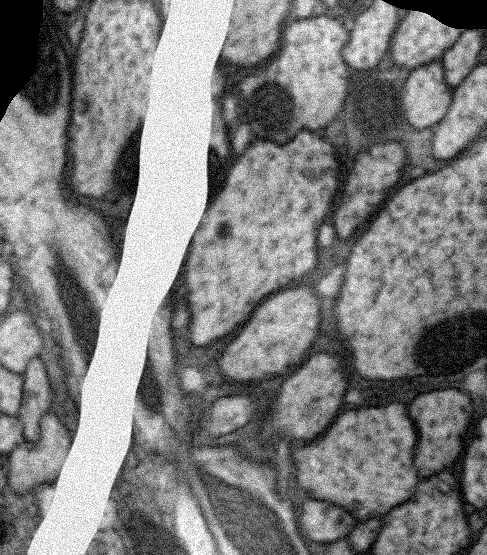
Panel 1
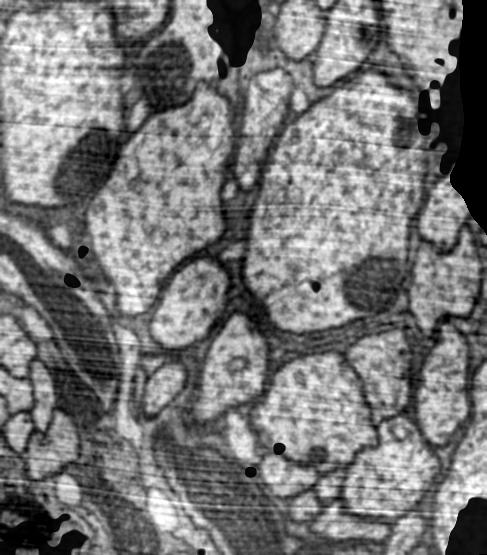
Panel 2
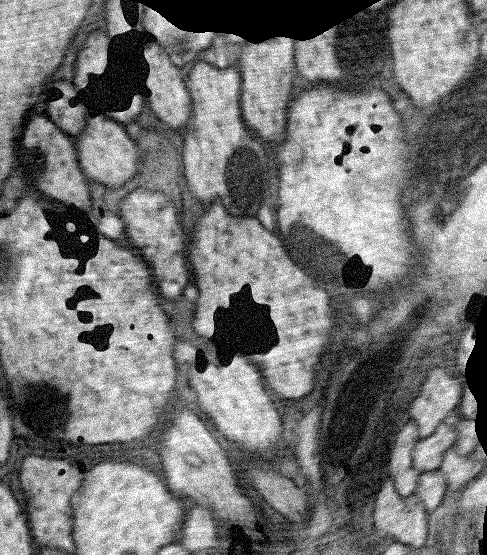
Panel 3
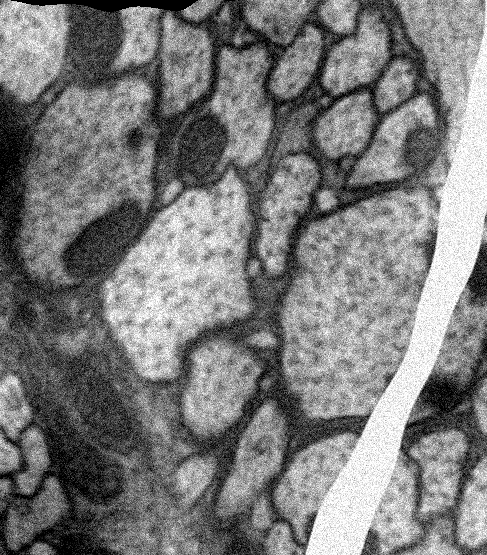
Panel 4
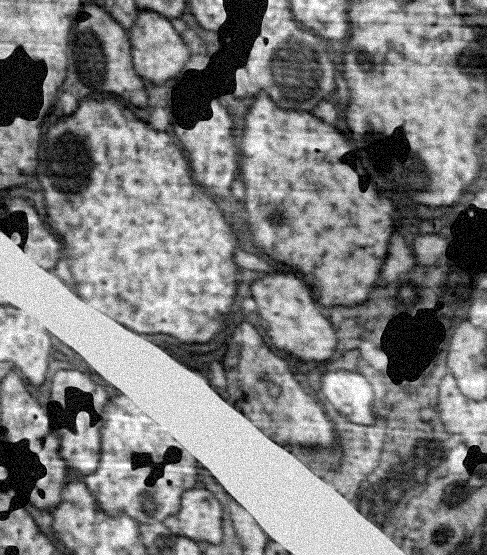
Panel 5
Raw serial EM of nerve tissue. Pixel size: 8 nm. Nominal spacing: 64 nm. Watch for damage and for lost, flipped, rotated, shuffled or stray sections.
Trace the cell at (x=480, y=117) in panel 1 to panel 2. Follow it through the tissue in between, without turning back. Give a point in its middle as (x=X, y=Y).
(x=352, y=28)

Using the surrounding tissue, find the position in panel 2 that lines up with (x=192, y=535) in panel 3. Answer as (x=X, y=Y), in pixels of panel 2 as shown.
(x=249, y=446)

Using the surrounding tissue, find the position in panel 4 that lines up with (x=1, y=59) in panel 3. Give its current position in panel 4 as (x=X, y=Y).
(x=468, y=33)

